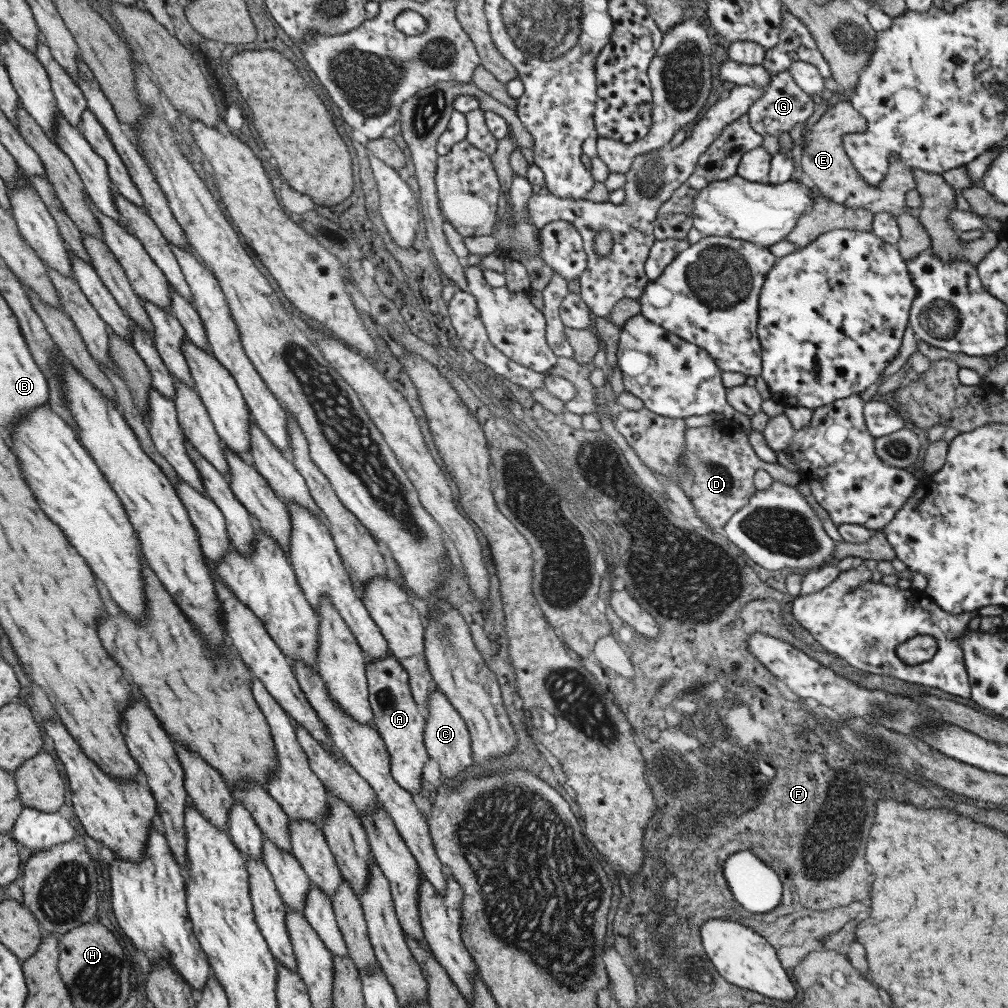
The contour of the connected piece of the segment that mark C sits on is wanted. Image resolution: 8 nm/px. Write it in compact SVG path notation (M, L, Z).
M438 688L429 696L428 709L425 712L426 721L424 729L424 742L430 758L437 760L441 774L446 778L456 780L457 774L468 770L472 761L471 736L460 713L448 700L448 697Z

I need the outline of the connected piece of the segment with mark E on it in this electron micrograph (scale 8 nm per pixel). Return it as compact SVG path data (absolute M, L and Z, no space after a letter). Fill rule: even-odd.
M839 100L803 136L802 171L814 182L814 189L832 202L850 208L864 208L873 213L888 212L897 216L905 206L906 193L916 189L917 184L909 166L895 156L889 161L888 173L882 184L870 186L864 182L845 151L843 136L863 133L866 129L867 120L864 116L859 114L848 100Z

